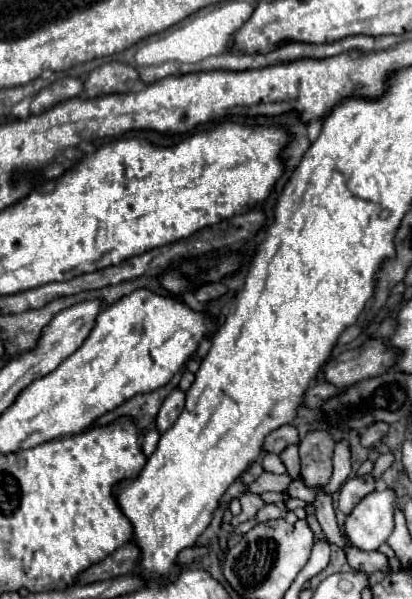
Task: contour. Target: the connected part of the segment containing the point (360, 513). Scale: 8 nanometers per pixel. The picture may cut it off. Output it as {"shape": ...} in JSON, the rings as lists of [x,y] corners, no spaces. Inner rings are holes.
{"shape":[[[388,488],[376,490],[374,494],[368,494],[366,498],[362,498],[344,522],[344,534],[348,542],[364,552],[378,550],[386,542],[386,538],[392,534],[392,530],[394,530],[394,492]]]}

